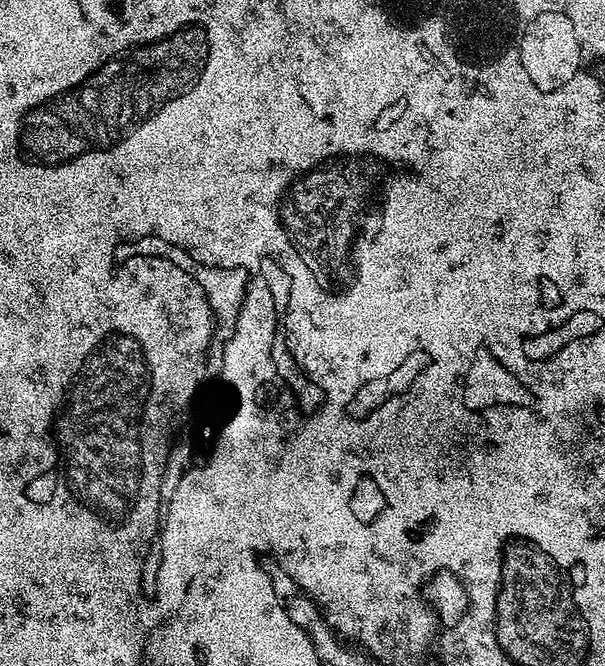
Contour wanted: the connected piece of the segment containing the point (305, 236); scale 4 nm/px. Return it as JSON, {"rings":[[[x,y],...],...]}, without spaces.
{"rings":[[[332,152],[308,168],[300,168],[276,196],[276,224],[296,252],[296,260],[308,268],[316,288],[324,296],[344,296],[356,280],[356,244],[364,240],[368,223],[382,214],[382,207],[372,205],[372,191],[380,179],[404,180],[404,164],[376,156],[376,152]]]}

